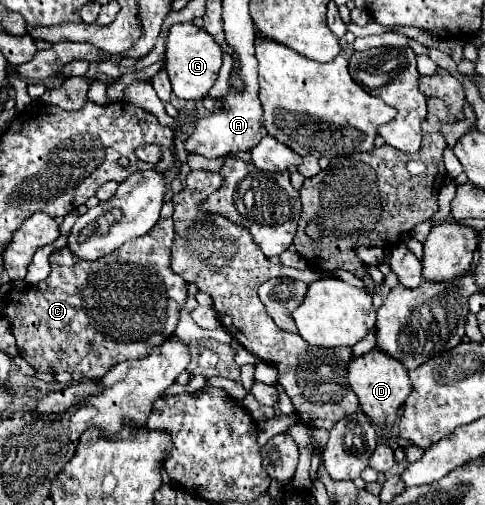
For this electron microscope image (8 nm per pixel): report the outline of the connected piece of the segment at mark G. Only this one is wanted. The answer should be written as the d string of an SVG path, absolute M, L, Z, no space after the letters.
M179 22L173 24L169 30L165 58L167 58L165 70L169 72L175 96L183 100L201 100L207 96L207 92L219 78L219 68L223 64L223 50L213 40L213 36L207 34L201 26L193 22Z

